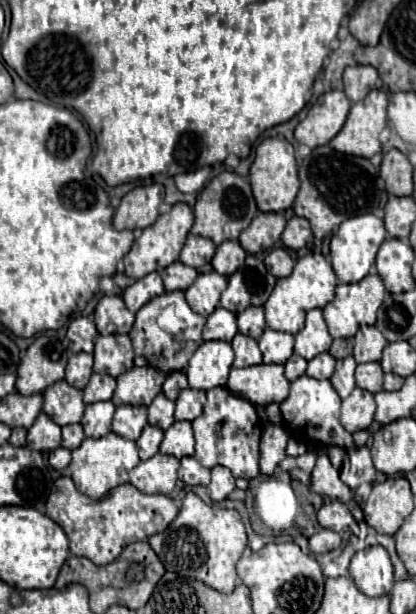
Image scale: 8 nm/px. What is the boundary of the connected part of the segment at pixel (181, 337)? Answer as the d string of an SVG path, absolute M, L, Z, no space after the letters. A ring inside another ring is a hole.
M177 290L177 292L165 292L157 298L153 298L149 304L145 304L137 312L137 318L135 318L135 324L129 332L129 338L133 342L133 348L135 348L137 356L147 358L151 362L151 366L155 366L163 372L173 372L173 370L185 370L187 364L189 364L189 358L193 356L193 352L203 344L203 338L201 338L203 326L205 326L205 318L199 316L197 312L193 312L191 306L185 300L185 294ZM167 306L173 306L173 310L177 312L177 316L175 316L177 322L171 326L171 330L165 330L157 322L159 314Z

